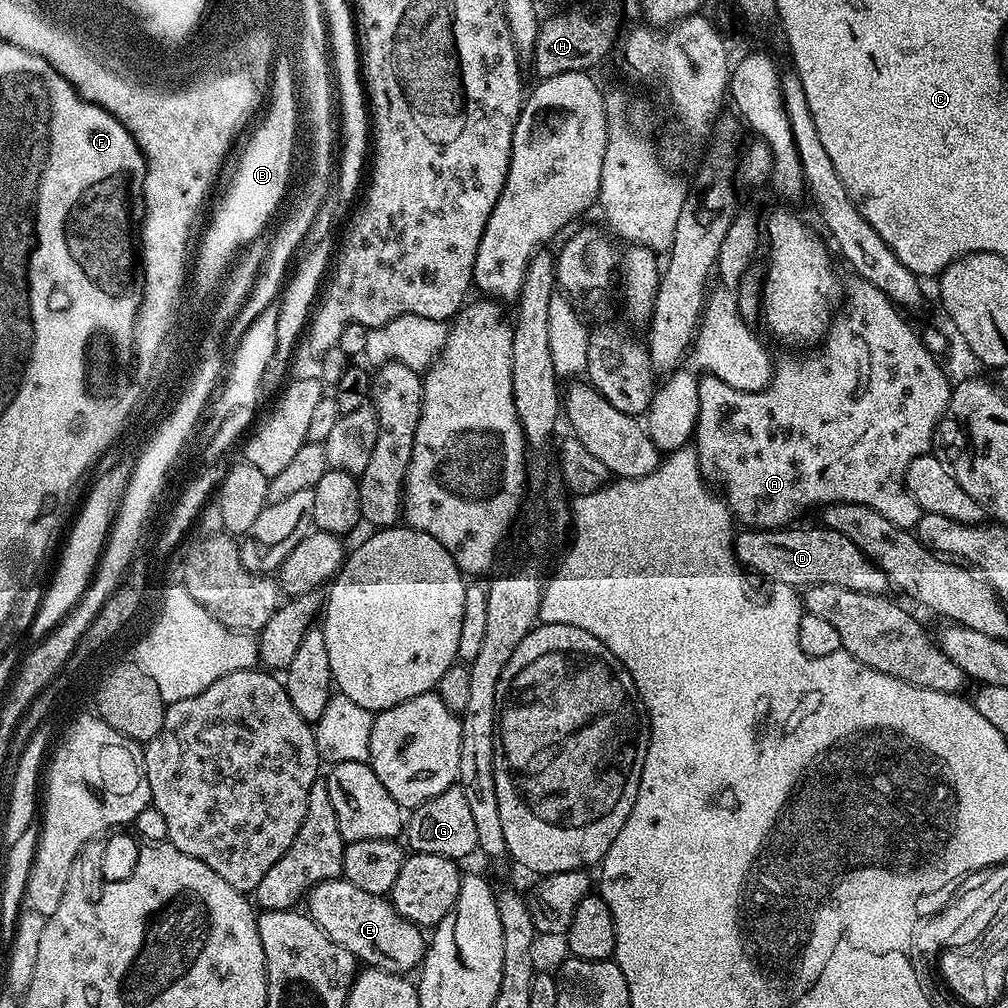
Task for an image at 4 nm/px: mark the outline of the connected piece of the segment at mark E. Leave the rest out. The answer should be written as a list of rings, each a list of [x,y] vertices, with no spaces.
[[[337,878],[313,886],[306,894],[307,904],[306,912],[307,915],[311,916],[312,921],[330,939],[338,942],[338,946],[350,950],[350,954],[354,954],[361,965],[370,968],[381,968],[387,972],[397,974],[408,974],[411,973],[411,968],[416,970],[421,967],[426,951],[425,933],[417,924],[411,924],[406,918],[399,916],[394,910],[391,899],[366,894],[366,890],[358,890],[358,886],[354,886],[354,882]]]

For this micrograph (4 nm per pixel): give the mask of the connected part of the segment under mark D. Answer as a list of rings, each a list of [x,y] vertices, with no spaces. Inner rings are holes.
[[[789,526],[787,528],[762,528],[759,530],[740,530],[735,533],[732,549],[741,569],[753,568],[760,576],[765,576],[772,584],[789,584],[791,588],[803,590],[812,587],[813,584],[829,584],[830,586],[842,586],[846,590],[858,590],[862,594],[876,594],[883,596],[889,591],[890,585],[886,574],[873,560],[846,534],[842,534],[833,528],[817,526],[817,528],[796,528],[800,526]]]

